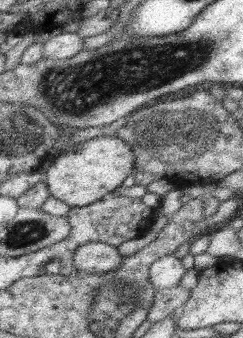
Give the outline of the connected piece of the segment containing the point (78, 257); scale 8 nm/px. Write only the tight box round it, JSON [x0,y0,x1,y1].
[73,242,123,274]

